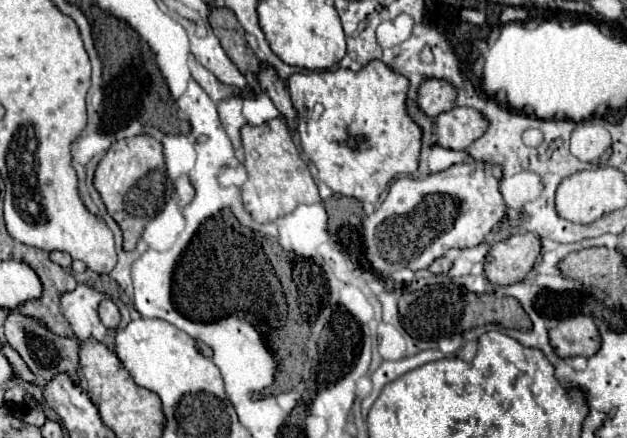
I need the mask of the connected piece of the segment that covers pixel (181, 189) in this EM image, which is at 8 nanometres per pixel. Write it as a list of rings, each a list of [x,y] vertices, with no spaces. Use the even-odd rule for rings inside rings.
[[[181,177],[177,183],[175,183],[175,195],[177,195],[177,201],[181,207],[189,205],[191,199],[193,199],[193,185],[189,183],[187,177]]]

